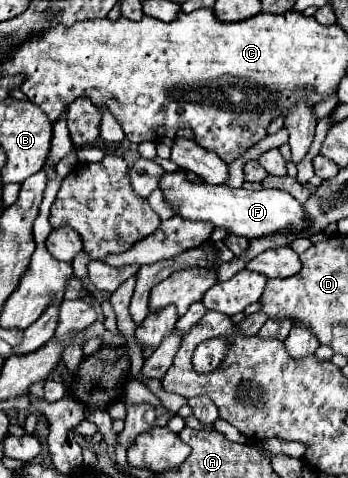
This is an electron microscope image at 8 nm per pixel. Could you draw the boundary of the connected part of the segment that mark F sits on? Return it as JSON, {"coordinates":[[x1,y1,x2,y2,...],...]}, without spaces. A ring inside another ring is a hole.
{"coordinates":[[177,169,159,177,159,189,165,201,173,207,175,215,187,221,209,221,215,227,223,227,235,235,257,239,273,233,297,233,307,227,301,205,283,189,235,189,229,185,211,185,207,181,191,181,189,171]]}

